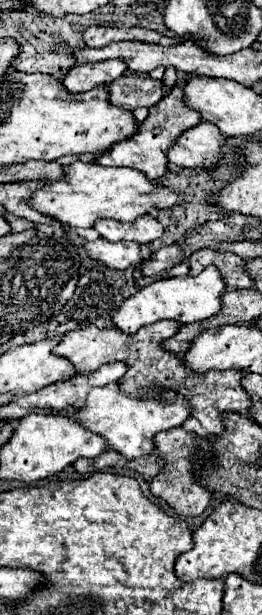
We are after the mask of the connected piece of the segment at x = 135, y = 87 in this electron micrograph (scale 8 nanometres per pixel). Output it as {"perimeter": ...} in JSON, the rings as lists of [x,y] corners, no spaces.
{"perimeter":[[[122,74],[110,86],[110,100],[112,104],[134,110],[136,106],[154,106],[156,100],[164,96],[164,82],[154,80],[150,76],[136,76],[136,74]]]}

